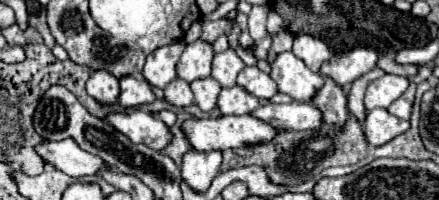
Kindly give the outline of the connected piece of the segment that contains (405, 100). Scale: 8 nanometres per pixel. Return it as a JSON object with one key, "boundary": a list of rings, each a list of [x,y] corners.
{"boundary":[[[410,82],[410,88],[408,92],[404,92],[404,96],[400,96],[396,102],[390,104],[388,112],[402,118],[402,120],[410,120],[410,114],[412,114],[412,106],[414,106],[414,92],[416,92],[416,84]]]}

